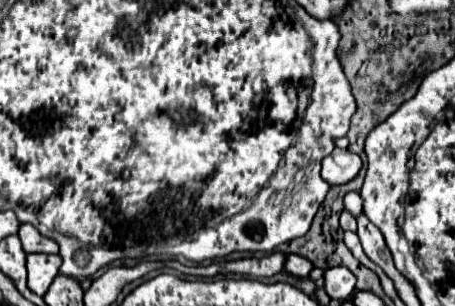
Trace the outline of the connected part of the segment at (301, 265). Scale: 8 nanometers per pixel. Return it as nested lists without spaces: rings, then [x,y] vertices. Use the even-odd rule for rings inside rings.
[[[290,253],[290,255],[286,255],[284,269],[286,269],[288,273],[294,273],[294,275],[298,275],[298,277],[308,277],[308,273],[310,273],[310,269],[312,269],[312,263],[310,263],[308,259],[300,257],[300,255],[294,255],[294,253]]]

